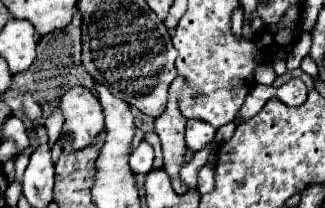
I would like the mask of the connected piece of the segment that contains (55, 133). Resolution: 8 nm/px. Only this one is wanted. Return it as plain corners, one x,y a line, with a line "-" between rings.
54,111
48,119
46,119
46,129
48,129
48,147
52,149
54,143
60,137
60,129
64,125
64,115
60,115
58,111

